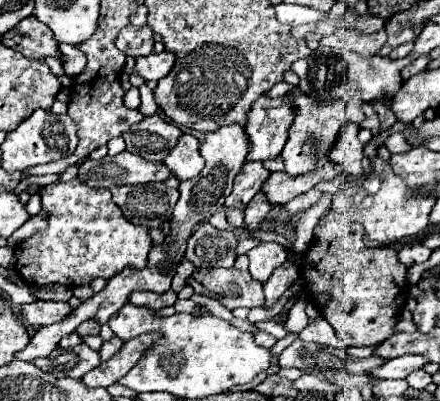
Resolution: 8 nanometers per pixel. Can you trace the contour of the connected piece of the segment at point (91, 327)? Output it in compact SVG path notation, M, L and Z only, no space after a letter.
M88 320L88 322L80 324L80 326L76 328L76 332L78 332L78 336L82 336L82 338L84 338L84 336L98 336L98 332L100 332L100 324Z

